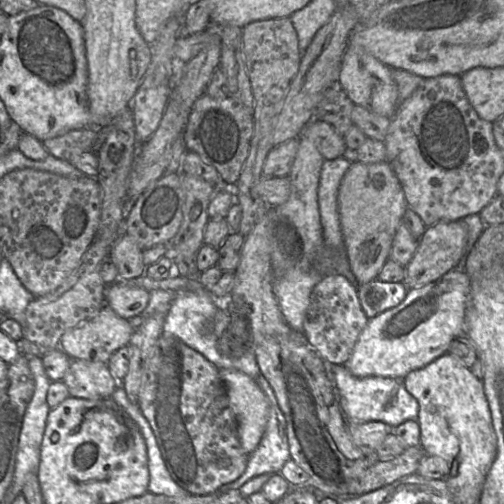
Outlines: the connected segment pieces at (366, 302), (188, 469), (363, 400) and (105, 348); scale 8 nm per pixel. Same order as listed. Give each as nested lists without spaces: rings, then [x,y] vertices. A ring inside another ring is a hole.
[[[375,278],[357,285],[358,299],[368,319],[398,306],[406,297],[408,287],[403,282],[383,282]]]
[[[163,333],[152,347],[141,379],[138,405],[155,435],[170,476],[189,494],[211,494],[244,473],[249,455],[241,447],[236,419],[218,368],[179,338]]]
[[[329,365],[337,396],[338,405],[348,422],[383,422],[392,429],[407,420],[418,421],[418,401],[406,390],[403,379],[381,376],[359,378],[345,365]]]
[[[105,306],[93,318],[67,330],[60,339],[59,348],[70,359],[107,364],[116,351],[130,343],[134,331],[135,329],[131,326],[129,320],[118,316],[113,310]]]

